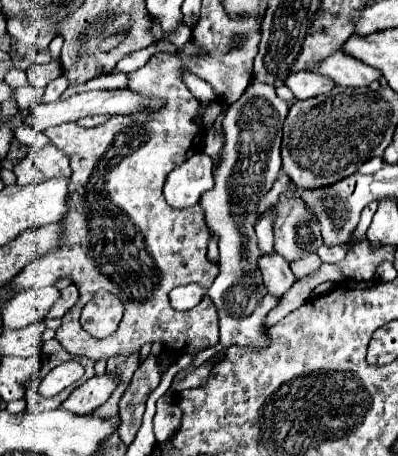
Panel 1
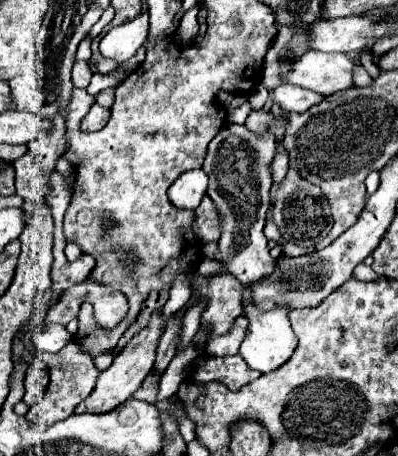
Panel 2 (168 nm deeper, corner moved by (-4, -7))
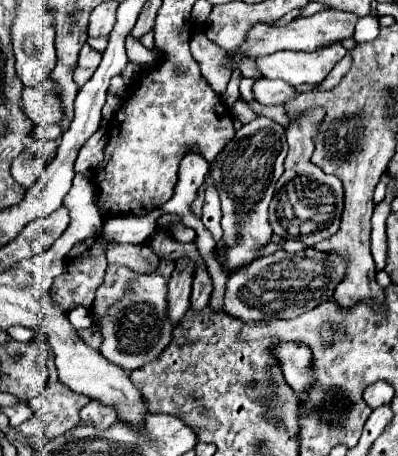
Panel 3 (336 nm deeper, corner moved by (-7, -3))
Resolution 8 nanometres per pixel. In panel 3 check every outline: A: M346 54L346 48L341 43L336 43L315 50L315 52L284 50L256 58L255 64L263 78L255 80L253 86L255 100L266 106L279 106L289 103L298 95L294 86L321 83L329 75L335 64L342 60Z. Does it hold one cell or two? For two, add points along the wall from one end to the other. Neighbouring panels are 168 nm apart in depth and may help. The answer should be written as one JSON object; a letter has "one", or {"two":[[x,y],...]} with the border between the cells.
{"A":{"two":[[263,77],[283,79],[293,86]]}}

